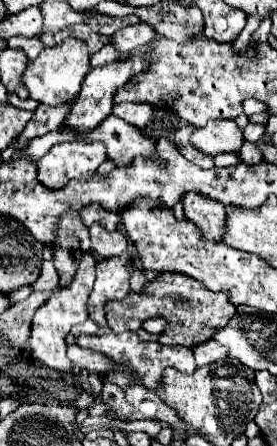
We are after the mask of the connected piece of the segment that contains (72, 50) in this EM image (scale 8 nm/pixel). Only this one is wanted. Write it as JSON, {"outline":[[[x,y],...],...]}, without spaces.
{"outline":[[[65,39],[63,43],[55,47],[47,47],[39,53],[35,61],[29,61],[25,73],[23,73],[23,83],[29,91],[29,97],[45,103],[45,105],[59,105],[59,103],[71,103],[75,95],[79,95],[79,87],[83,77],[89,71],[89,49],[83,41],[79,39]]]}

